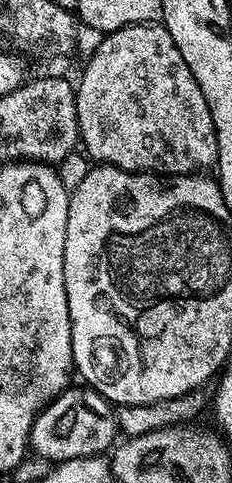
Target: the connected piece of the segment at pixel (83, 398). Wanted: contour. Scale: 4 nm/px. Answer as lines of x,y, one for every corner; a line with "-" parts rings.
81,386
67,387
34,418
29,450
49,459
51,464
57,465
69,459
87,459
93,455
101,456
115,446
114,434
118,435
120,431
115,408
93,387

